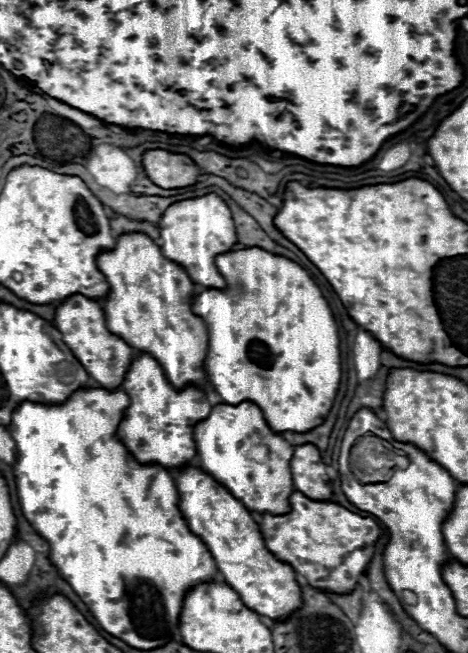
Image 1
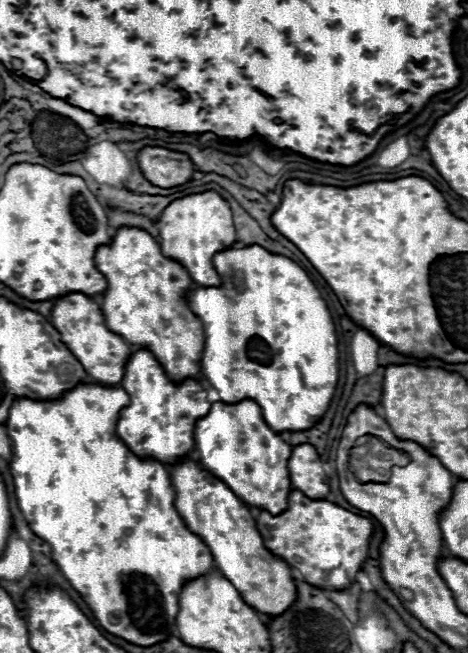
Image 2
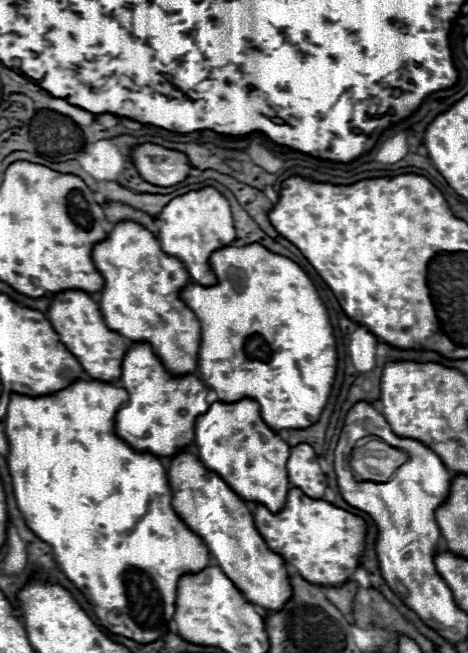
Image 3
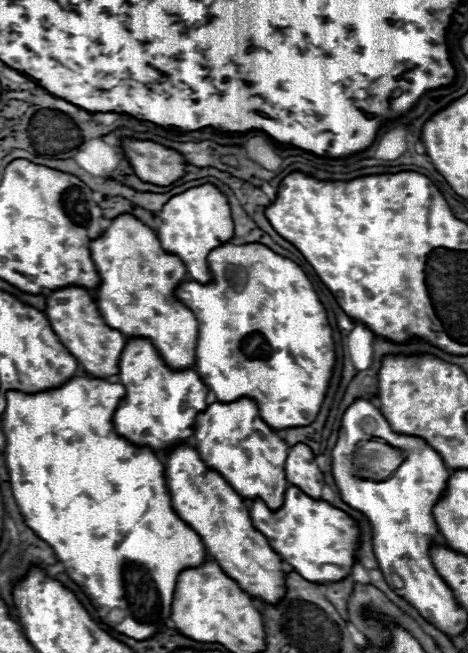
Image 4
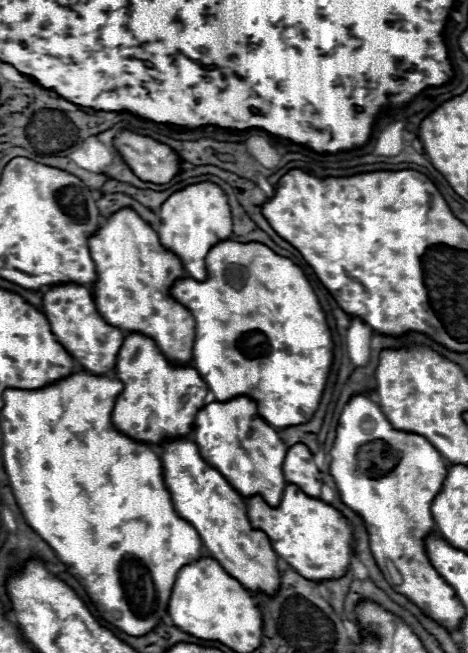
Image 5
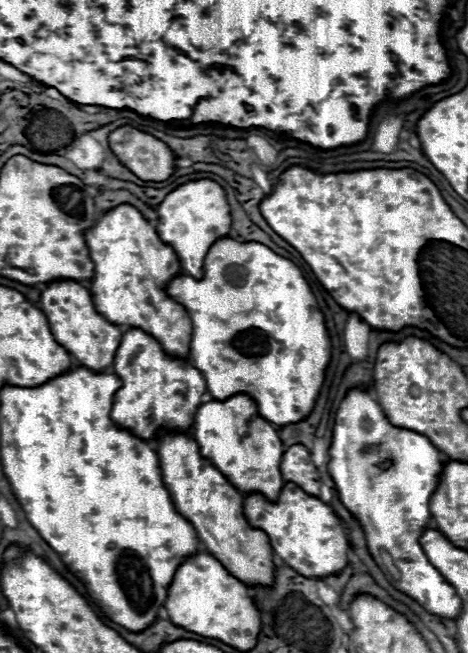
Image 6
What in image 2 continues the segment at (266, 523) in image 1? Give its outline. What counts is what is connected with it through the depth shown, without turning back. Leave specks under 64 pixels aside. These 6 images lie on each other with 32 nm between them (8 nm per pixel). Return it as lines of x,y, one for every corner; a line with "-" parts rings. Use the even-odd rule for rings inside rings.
300,490
290,492
286,512
272,516
262,510
256,524
266,542
276,540
276,544
266,544
272,554
296,568
308,584
328,590
344,590
356,582
356,574
370,554
370,540
376,534
370,518
352,514
328,500
308,500

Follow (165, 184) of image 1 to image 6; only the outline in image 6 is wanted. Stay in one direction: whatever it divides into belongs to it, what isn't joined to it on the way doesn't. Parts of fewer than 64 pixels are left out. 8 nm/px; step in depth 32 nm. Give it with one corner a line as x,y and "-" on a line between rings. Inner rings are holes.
122,126
110,134
110,148
126,168
146,182
164,182
176,168
176,154
164,142
132,126

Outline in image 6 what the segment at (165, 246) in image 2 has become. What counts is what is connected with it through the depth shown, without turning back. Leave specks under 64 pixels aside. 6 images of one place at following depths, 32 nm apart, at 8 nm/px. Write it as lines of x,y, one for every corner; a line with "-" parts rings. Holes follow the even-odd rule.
196,180
178,186
158,206
156,232
164,244
170,244
180,260
180,266
192,278
204,276
204,258
218,238
226,238
232,228
230,206
224,190
212,180

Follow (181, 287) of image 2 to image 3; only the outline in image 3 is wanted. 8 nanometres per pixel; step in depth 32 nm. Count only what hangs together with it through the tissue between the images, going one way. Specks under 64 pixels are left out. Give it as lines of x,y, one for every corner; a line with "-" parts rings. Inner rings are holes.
134,222
116,224
108,240
94,246
92,258
106,282
100,292
100,312
106,326
130,342
150,344
170,374
196,374
200,320
180,298
180,290
190,282
184,264
166,256
154,234

